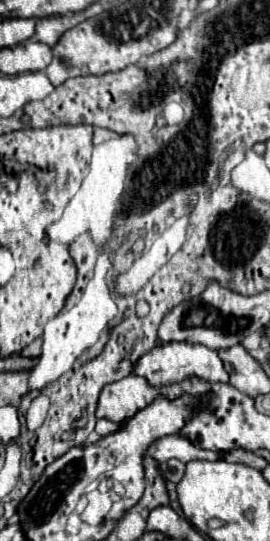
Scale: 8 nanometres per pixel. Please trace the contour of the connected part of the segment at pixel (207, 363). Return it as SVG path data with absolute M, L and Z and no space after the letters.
M169 341L169 343L159 343L151 351L147 351L143 357L137 359L133 365L133 375L145 377L151 387L165 387L171 383L181 383L185 379L197 377L207 383L227 383L229 375L225 373L221 359L217 357L215 351L207 349L205 345L195 345L195 343L185 343L185 341Z

